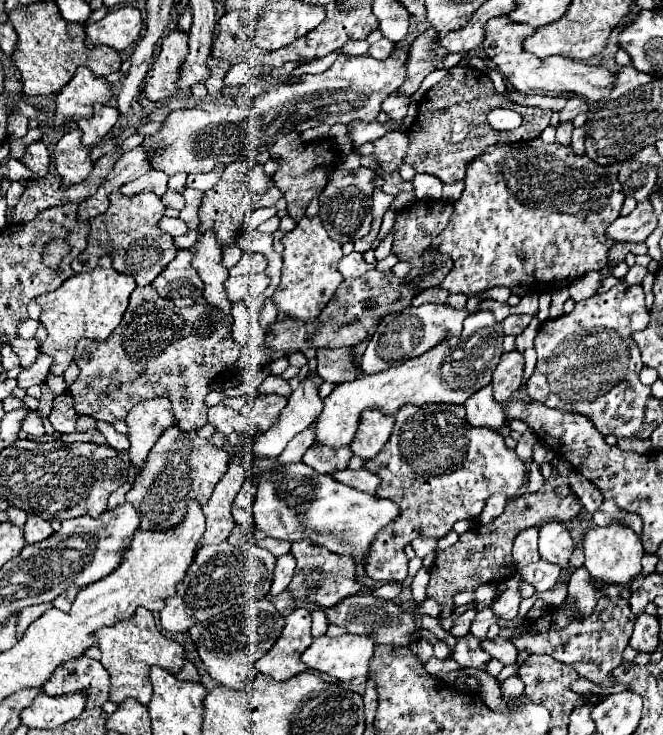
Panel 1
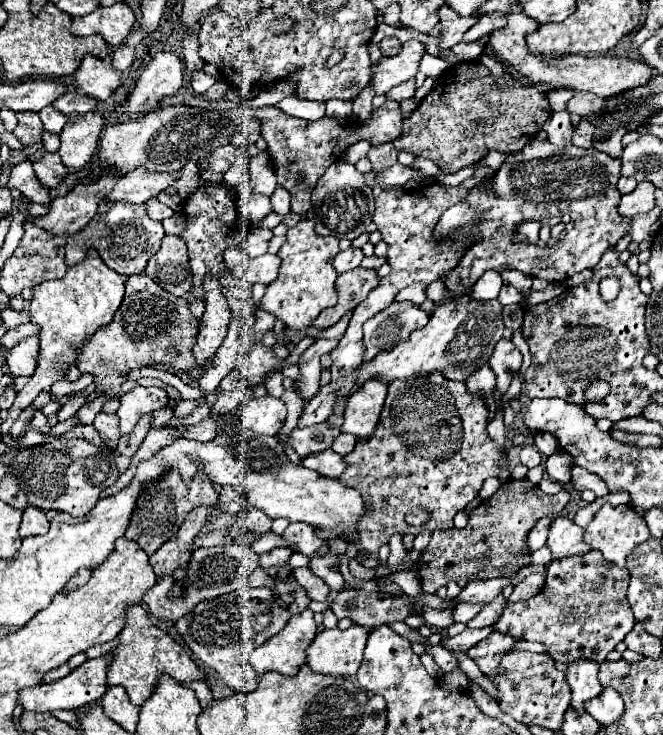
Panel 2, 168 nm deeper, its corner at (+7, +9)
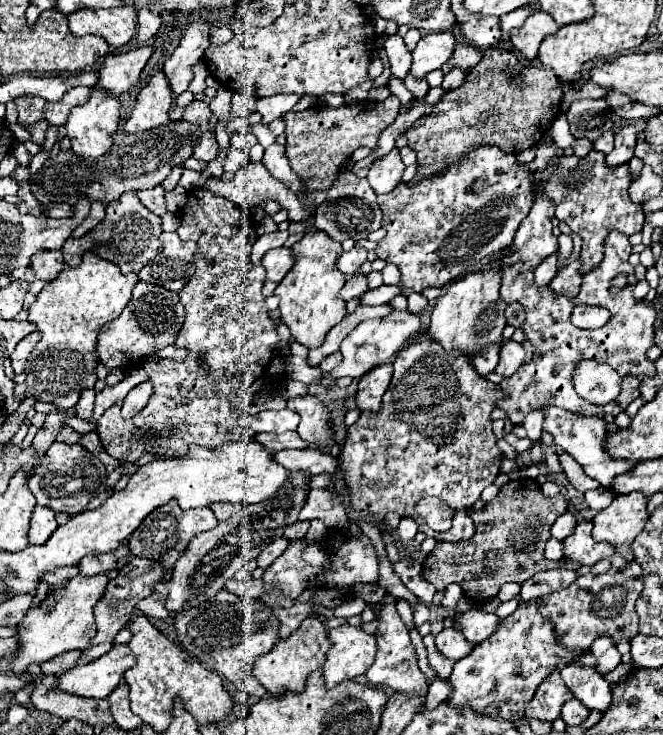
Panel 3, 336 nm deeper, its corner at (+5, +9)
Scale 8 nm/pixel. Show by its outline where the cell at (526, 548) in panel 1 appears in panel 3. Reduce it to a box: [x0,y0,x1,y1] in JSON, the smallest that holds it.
[552,512,578,540]

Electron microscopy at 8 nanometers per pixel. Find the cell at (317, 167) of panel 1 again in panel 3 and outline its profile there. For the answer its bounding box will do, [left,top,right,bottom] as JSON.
[282,96,400,190]

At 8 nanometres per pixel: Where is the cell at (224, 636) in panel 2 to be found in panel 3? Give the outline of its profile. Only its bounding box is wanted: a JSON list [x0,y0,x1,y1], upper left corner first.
[174,590,280,698]

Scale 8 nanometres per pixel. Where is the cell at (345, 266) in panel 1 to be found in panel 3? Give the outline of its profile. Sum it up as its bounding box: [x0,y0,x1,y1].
[338,246,368,274]

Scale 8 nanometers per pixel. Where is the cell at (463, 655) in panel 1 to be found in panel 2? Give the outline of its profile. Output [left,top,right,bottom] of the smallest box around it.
[468,630,516,676]

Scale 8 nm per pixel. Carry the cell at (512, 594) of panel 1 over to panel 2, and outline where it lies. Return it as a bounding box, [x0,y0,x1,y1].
[468,594,508,628]

